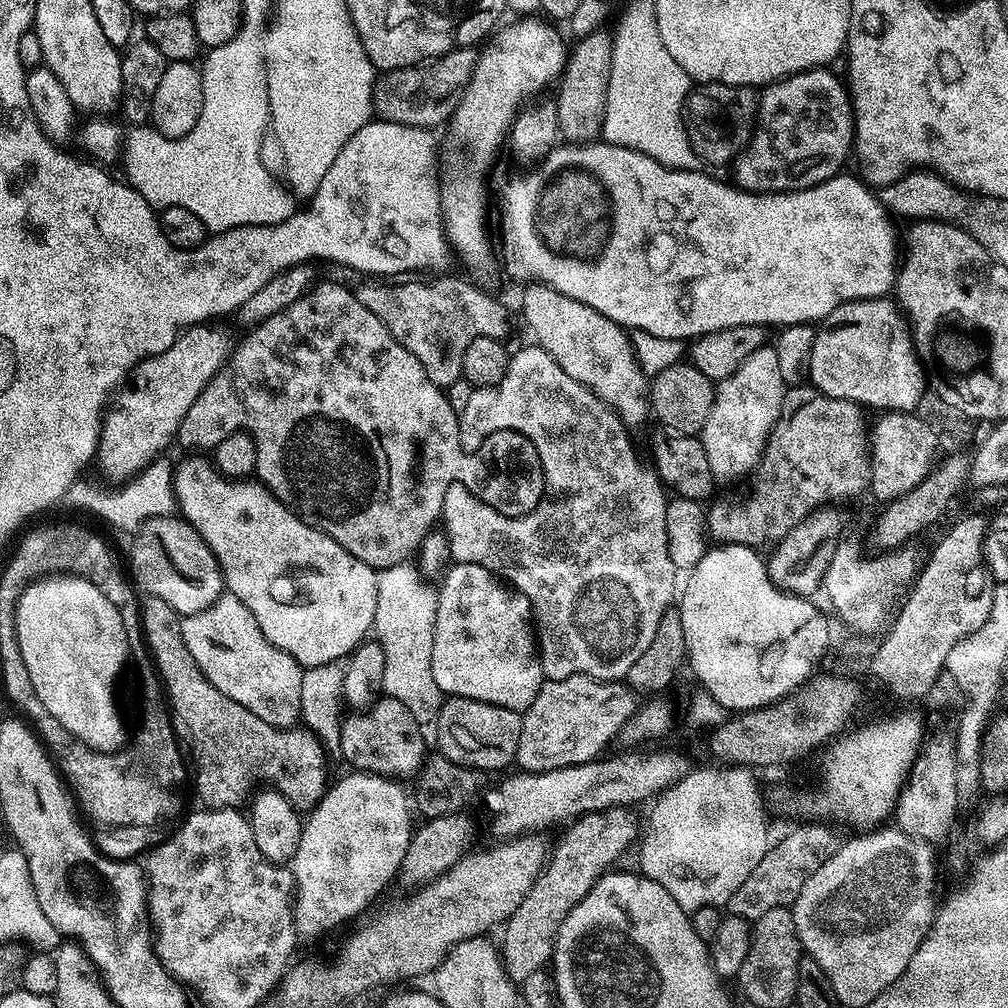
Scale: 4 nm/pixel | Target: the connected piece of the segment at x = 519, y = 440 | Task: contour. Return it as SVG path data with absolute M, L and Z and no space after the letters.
M500 429L488 435L478 458L463 449L460 460L464 460L464 464L460 464L460 472L452 476L452 484L466 486L480 501L486 502L504 517L522 517L533 512L544 496L544 471L540 455L534 444L519 429Z

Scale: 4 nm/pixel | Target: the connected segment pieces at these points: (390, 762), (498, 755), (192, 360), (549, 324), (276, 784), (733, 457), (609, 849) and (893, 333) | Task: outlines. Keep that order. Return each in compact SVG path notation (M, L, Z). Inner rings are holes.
M385 695L367 710L357 711L343 717L340 726L339 755L342 754L357 772L369 772L374 775L401 778L415 777L426 759L424 736L421 725L411 714L406 714L402 702Z
M450 696L443 701L441 709L434 721L436 728L436 744L439 755L450 758L450 762L458 762L467 768L475 768L481 773L496 772L515 761L518 750L518 738L522 734L521 713L506 710L502 706L494 706L490 702L478 702L474 698Z
M202 323L181 332L174 346L170 346L170 350L162 350L162 354L148 356L140 361L130 373L130 383L115 393L110 407L102 416L100 442L96 446L94 457L95 463L97 465L100 463L100 472L106 479L118 480L114 482L131 480L148 464L156 460L163 453L160 451L179 433L190 406L194 406L194 398L202 394L210 378L214 378L216 371L224 365L230 355L230 343L228 344L227 338L218 329L212 327L216 326Z
M532 282L521 298L520 304L524 307L524 320L532 331L532 336L539 347L544 348L570 378L582 382L600 401L612 409L621 422L629 429L635 430L639 424L650 420L650 380L644 375L634 350L632 349L631 335L619 324L615 324L610 318L603 316L598 310L578 302L574 298L568 298L550 285L541 282Z
M145 595L142 600L142 611L140 613L140 627L143 631L145 641L148 646L149 653L154 661L154 667L162 681L162 687L166 693L166 699L170 705L171 711L174 713L175 719L180 720L188 727L188 732L192 735L192 748L196 751L196 772L194 768L194 780L196 776L196 792L205 800L205 805L214 808L234 808L239 809L240 803L244 799L247 801L253 795L256 783L261 780L261 785L267 786L269 789L281 792L290 803L298 810L311 810L316 807L316 803L323 798L325 792L330 787L330 779L328 780L328 760L324 757L326 753L325 745L321 743L316 733L304 726L293 726L291 728L279 728L270 722L264 722L262 718L258 718L258 714L250 714L250 710L246 710L246 706L238 706L238 702L234 702L234 698L226 698L226 694L222 694L222 690L218 690L218 686L214 686L202 674L202 670L198 666L198 662L194 662L194 654L190 654L190 650L186 646L186 642L182 642L182 634L180 633L180 620L178 614L170 606L166 606L166 602L162 602L162 598L157 596Z
M775 347L754 350L726 379L715 385L716 397L710 406L710 418L700 432L700 441L717 481L740 480L755 473L772 427L778 422L786 385L778 371Z
M610 808L606 812L587 812L586 815L579 818L573 819L571 823L567 825L569 827L564 832L564 837L560 840L560 845L557 848L553 847L551 849L550 855L547 857L545 866L542 871L540 871L540 876L534 882L534 886L530 886L530 894L526 894L526 898L522 898L522 902L518 906L518 910L514 910L514 914L507 920L503 925L502 931L504 931L504 941L498 944L498 951L500 959L503 961L505 973L508 975L509 979L513 982L523 982L526 978L530 978L530 974L535 972L543 972L549 967L550 961L552 959L552 954L556 950L556 935L558 930L562 926L562 922L568 916L568 912L574 906L578 906L578 902L582 902L582 898L586 898L588 891L596 885L596 881L604 875L605 872L609 871L613 867L612 864L628 847L635 845L638 840L638 832L636 836L636 820L631 816L631 811L628 808Z
M892 298L847 300L838 306L816 328L807 375L813 388L819 388L830 398L853 400L865 409L880 408L884 412L916 412L924 396L924 368L916 350L914 333L905 313Z

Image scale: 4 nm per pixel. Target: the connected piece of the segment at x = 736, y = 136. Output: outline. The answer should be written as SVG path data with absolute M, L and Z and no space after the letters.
M700 84L691 89L684 103L683 126L705 165L727 165L743 152L752 136L757 103L757 93L743 84Z

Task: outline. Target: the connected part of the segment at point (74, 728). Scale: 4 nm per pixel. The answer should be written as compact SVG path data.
M83 576L41 578L20 594L16 637L42 706L96 752L119 752L125 747L124 720L116 709L116 679L124 663L129 663L130 653L117 604Z

